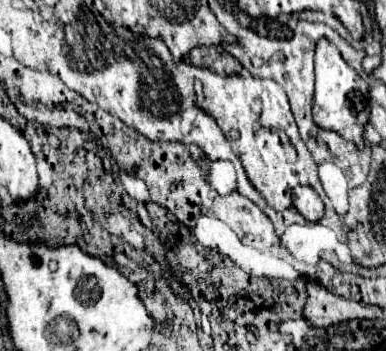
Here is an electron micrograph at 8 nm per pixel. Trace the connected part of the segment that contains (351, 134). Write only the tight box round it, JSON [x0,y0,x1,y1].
[313,39,369,149]

